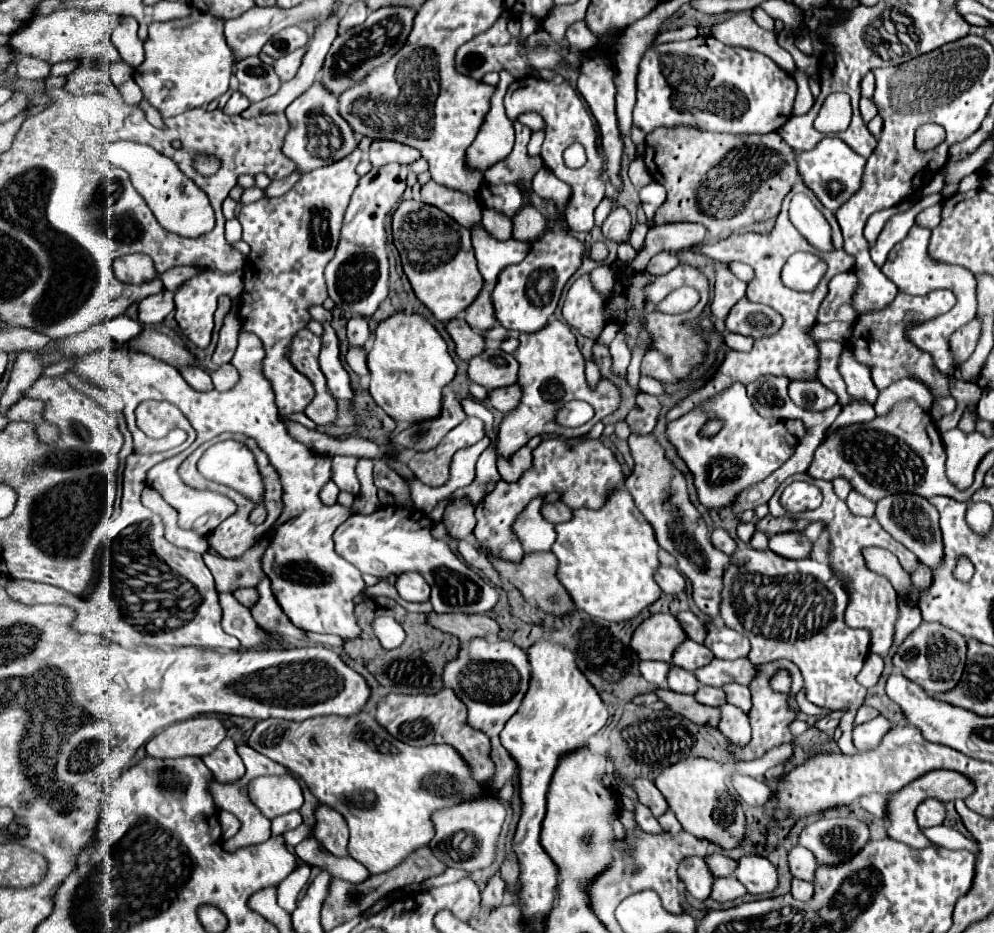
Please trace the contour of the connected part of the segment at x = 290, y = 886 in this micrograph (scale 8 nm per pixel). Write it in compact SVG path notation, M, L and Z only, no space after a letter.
M302 865L298 869L294 869L280 885L278 885L278 905L284 911L294 911L296 909L296 901L298 895L302 891L302 887L308 883L310 877L310 865Z

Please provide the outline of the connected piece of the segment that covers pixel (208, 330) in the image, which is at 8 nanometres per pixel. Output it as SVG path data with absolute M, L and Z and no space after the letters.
M200 271L200 275L186 281L174 295L176 303L176 323L180 325L182 333L200 349L206 349L210 345L210 335L214 329L214 311L216 301L221 295L228 295L230 298L239 296L243 291L243 279L240 271L234 271L230 275L218 273L218 271Z

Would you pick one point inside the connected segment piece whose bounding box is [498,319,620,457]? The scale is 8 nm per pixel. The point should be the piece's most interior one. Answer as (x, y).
(551, 366)

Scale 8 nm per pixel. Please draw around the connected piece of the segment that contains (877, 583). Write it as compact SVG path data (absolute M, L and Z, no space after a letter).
M796 475L796 479L800 481L808 481L816 487L820 487L820 491L824 493L824 501L816 511L808 511L808 513L800 513L798 519L808 519L808 521L822 521L826 525L826 531L830 535L830 569L844 581L846 591L848 591L848 607L846 607L846 625L848 627L860 627L860 629L868 629L870 631L870 651L878 653L878 655L886 655L892 647L892 639L894 639L894 625L898 621L898 599L896 599L896 591L890 585L890 581L870 569L866 569L864 557L862 557L862 547L864 545L886 545L888 551L892 551L902 569L906 573L914 573L918 565L918 558L914 557L904 545L898 545L898 541L894 541L874 517L860 517L850 513L850 509L846 507L846 503L834 493L832 483L826 480L812 479L809 475Z

